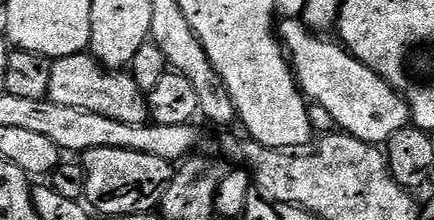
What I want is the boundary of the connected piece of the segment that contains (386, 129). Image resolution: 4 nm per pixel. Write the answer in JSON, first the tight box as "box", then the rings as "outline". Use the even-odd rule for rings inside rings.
{"box":[279,20,410,143],"outline":[[[285,20],[279,26],[279,38],[291,59],[291,65],[306,99],[327,109],[342,131],[364,142],[388,143],[395,132],[410,125],[409,103],[383,81],[370,66],[364,66],[348,49],[320,42],[318,35],[301,20]]]}

